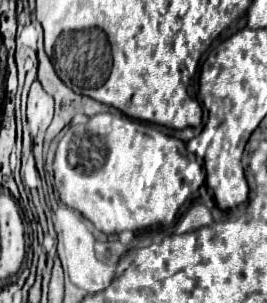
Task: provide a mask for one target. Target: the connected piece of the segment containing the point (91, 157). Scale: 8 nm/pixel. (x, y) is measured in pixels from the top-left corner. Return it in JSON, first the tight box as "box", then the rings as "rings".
{"box":[54,113,205,235],"rings":[[[98,113],[84,125],[70,125],[60,139],[54,157],[54,187],[64,205],[82,213],[106,235],[140,231],[157,225],[170,227],[182,205],[205,182],[205,171],[195,159],[196,156],[187,151],[180,139],[164,135],[150,123],[134,121],[126,115]]]}

